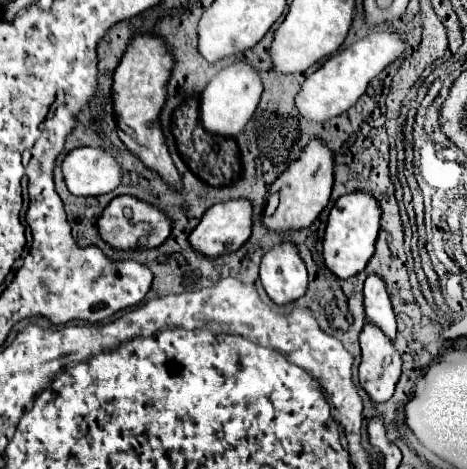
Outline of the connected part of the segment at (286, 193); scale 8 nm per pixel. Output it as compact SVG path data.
M314 138L302 150L300 158L296 162L292 162L292 166L288 166L288 170L282 172L278 176L278 180L270 186L268 194L278 194L280 204L272 216L262 218L262 226L266 224L266 230L270 230L270 232L294 232L294 230L308 228L318 218L318 214L326 208L326 204L330 200L332 182L334 182L332 166L334 166L332 150L322 140Z

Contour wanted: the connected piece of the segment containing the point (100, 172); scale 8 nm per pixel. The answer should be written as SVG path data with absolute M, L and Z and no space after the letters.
M74 148L62 160L62 176L74 196L100 196L120 184L122 168L100 148Z

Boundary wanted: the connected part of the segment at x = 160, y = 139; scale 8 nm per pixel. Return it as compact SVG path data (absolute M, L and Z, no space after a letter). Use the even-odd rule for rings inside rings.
M136 34L128 42L126 52L120 58L120 64L114 70L112 102L114 102L116 124L118 124L118 136L122 138L126 148L136 158L140 158L148 170L160 174L160 178L170 188L178 190L182 180L168 152L168 144L166 144L162 124L160 124L160 112L168 96L166 84L170 80L172 66L174 66L174 54L166 46L166 42L162 42L162 38L156 38L154 34Z

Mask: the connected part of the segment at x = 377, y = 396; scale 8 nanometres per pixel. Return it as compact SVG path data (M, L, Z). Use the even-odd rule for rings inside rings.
M366 324L362 330L360 348L362 362L358 366L358 382L374 404L386 402L394 394L402 360L394 350L392 340L372 324Z

